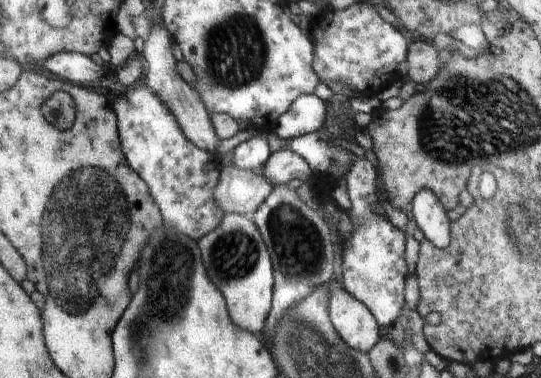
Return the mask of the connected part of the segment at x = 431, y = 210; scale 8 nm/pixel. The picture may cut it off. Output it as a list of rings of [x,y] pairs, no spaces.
[[[420,190],[412,199],[413,220],[416,221],[418,228],[422,230],[426,239],[428,239],[436,248],[444,250],[447,244],[450,244],[450,219],[447,210],[440,204],[440,200],[432,194],[430,190]]]

